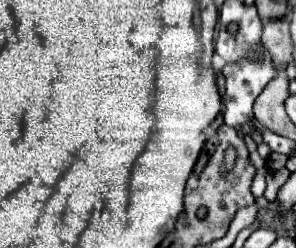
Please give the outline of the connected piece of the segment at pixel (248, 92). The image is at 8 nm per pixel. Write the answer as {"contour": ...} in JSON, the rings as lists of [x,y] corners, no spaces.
{"contour":[[[262,48],[260,56],[258,58],[240,58],[238,62],[232,62],[232,64],[226,64],[222,68],[222,76],[226,76],[226,96],[224,96],[224,122],[228,126],[234,126],[234,128],[242,128],[242,126],[250,126],[252,132],[250,132],[250,138],[256,142],[256,144],[262,144],[264,142],[264,134],[260,128],[254,126],[254,114],[252,114],[252,106],[254,106],[254,100],[260,96],[260,92],[264,90],[264,86],[278,74],[278,68],[272,60],[272,54]]]}

